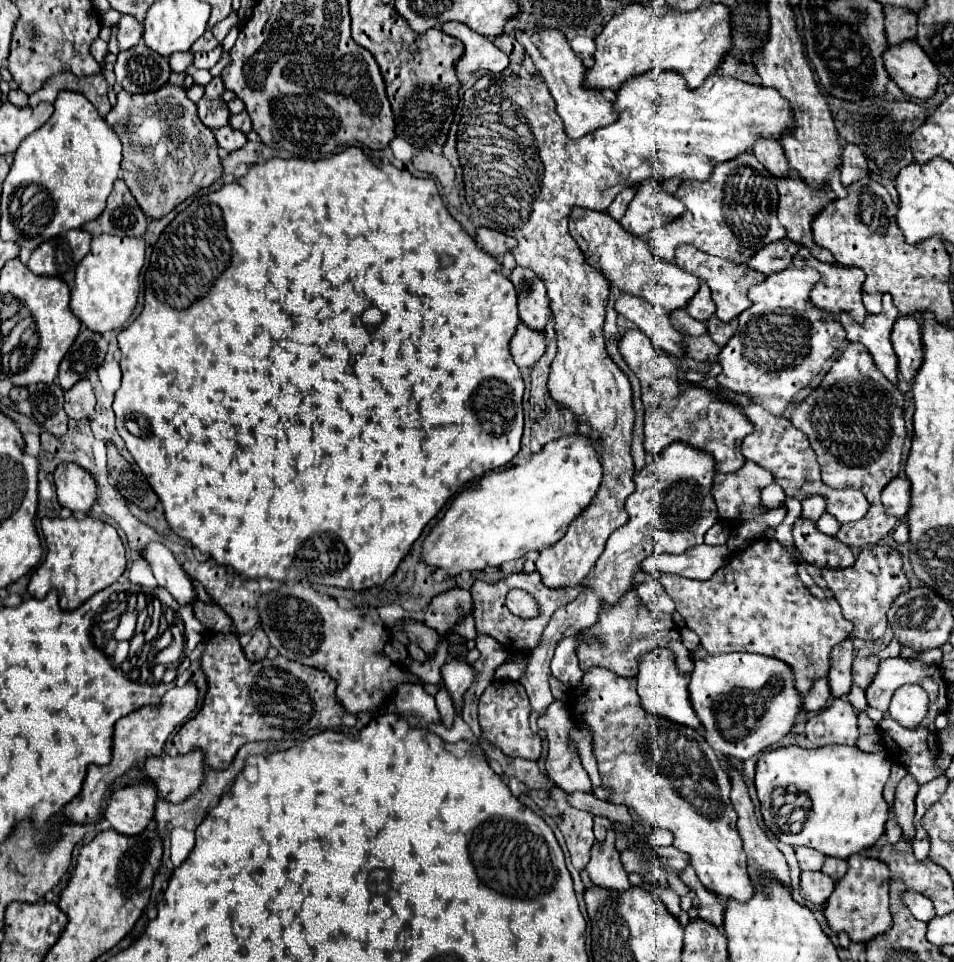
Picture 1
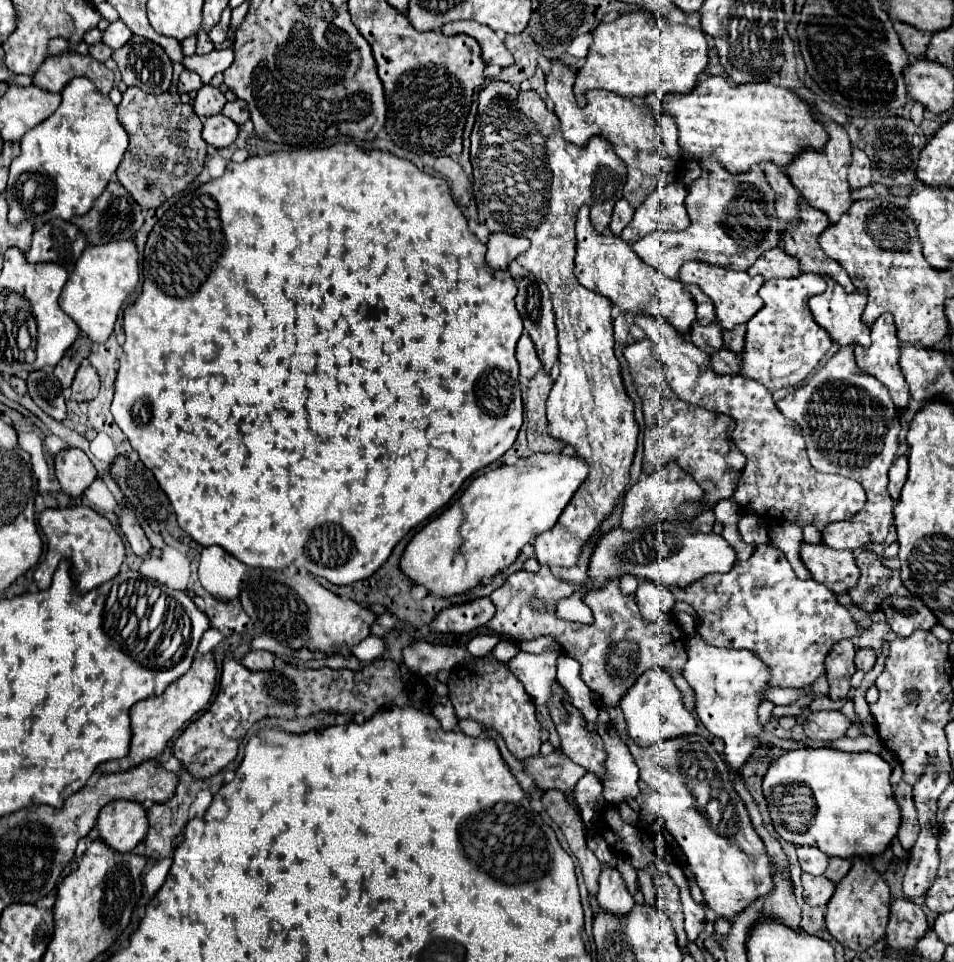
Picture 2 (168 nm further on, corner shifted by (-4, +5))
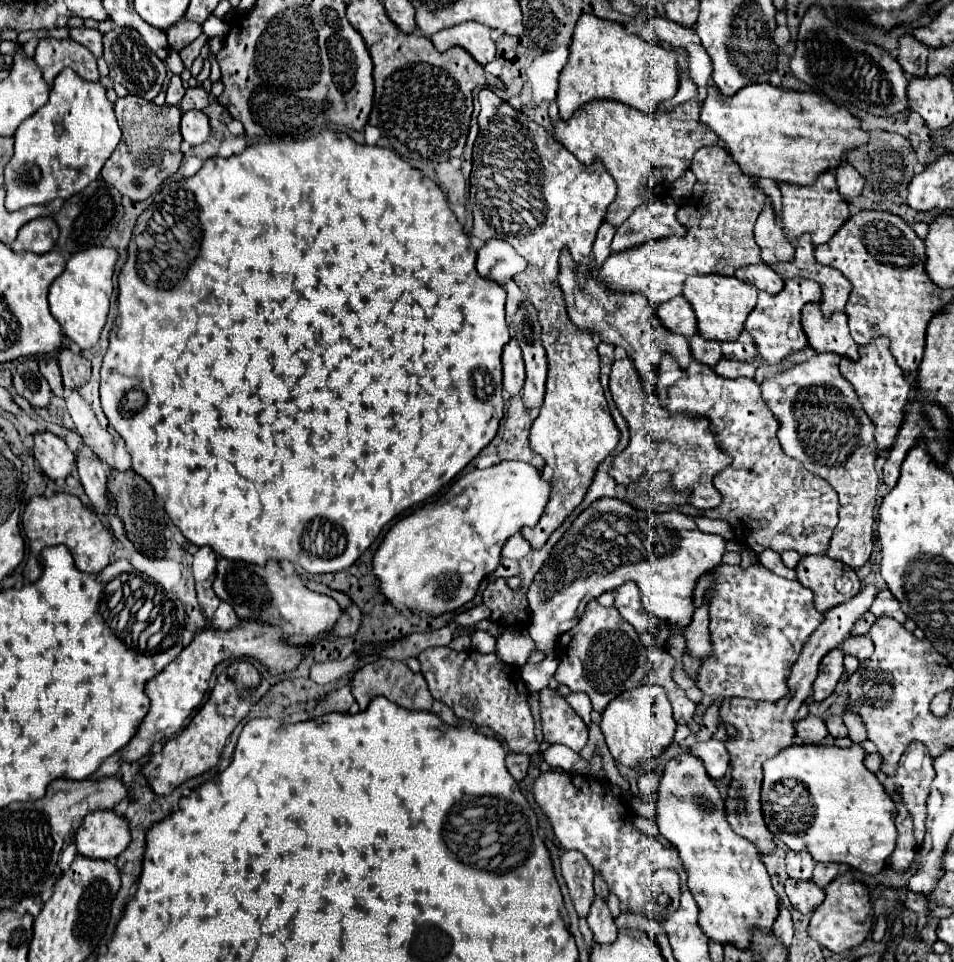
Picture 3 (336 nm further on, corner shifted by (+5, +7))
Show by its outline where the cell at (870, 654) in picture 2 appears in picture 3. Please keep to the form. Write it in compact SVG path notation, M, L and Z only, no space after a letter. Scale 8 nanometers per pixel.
M851 636L847 638L843 644L841 644L841 650L845 654L851 654L855 656L859 662L867 660L873 652L873 644L871 644L871 638L869 636Z

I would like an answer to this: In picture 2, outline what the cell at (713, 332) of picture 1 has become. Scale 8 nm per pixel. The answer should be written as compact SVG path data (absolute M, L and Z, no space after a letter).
M736 326L736 330L724 330L724 346L736 354L744 350L744 336L746 336L746 326Z

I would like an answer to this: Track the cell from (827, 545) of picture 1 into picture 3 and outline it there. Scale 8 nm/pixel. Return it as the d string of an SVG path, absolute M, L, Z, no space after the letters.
M827 554L803 556L795 568L797 580L815 594L815 608L827 612L851 600L861 590L861 580L853 568L831 560Z

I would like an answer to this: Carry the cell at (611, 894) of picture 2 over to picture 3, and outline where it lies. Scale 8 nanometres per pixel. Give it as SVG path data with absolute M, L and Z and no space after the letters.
M595 896L593 904L591 904L591 912L587 916L589 928L593 932L593 940L601 942L601 944L609 944L617 938L617 926L615 926L615 918L611 916L611 910L607 906L607 900L601 896Z

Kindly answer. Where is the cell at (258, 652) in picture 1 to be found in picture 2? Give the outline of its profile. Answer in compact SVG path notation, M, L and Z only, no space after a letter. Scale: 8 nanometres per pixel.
M252 650L242 660L242 666L246 666L252 672L258 672L258 670L274 670L274 656L270 652L264 652L264 650Z

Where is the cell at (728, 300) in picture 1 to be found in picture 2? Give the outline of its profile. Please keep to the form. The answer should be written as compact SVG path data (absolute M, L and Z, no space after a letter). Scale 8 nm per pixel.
M686 262L680 270L680 282L682 284L696 284L712 300L714 310L716 310L716 322L724 330L732 330L738 324L746 324L764 306L762 298L758 296L758 290L762 288L764 278L760 278L760 276L752 278L746 272L704 266L704 262Z

